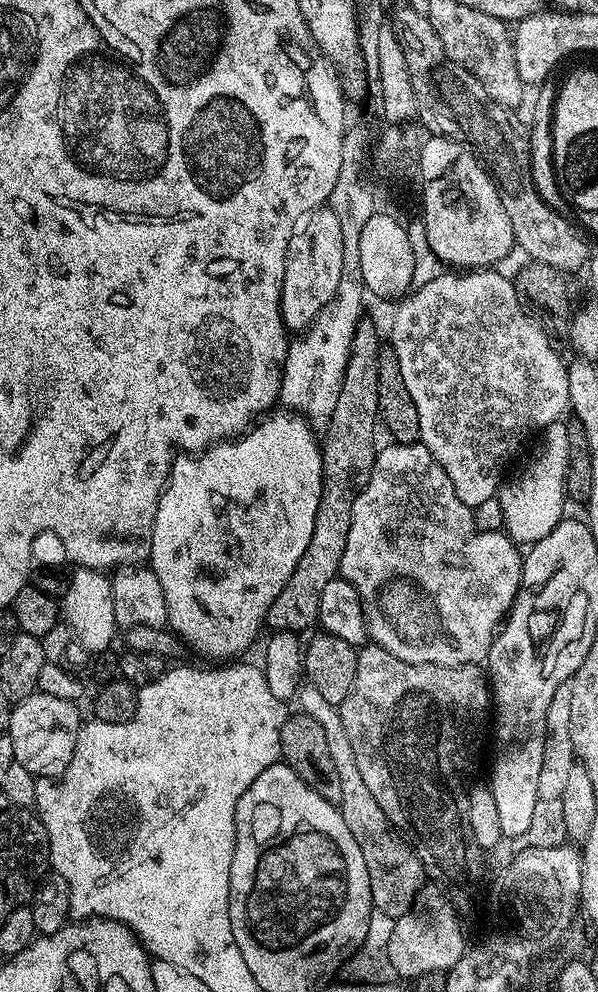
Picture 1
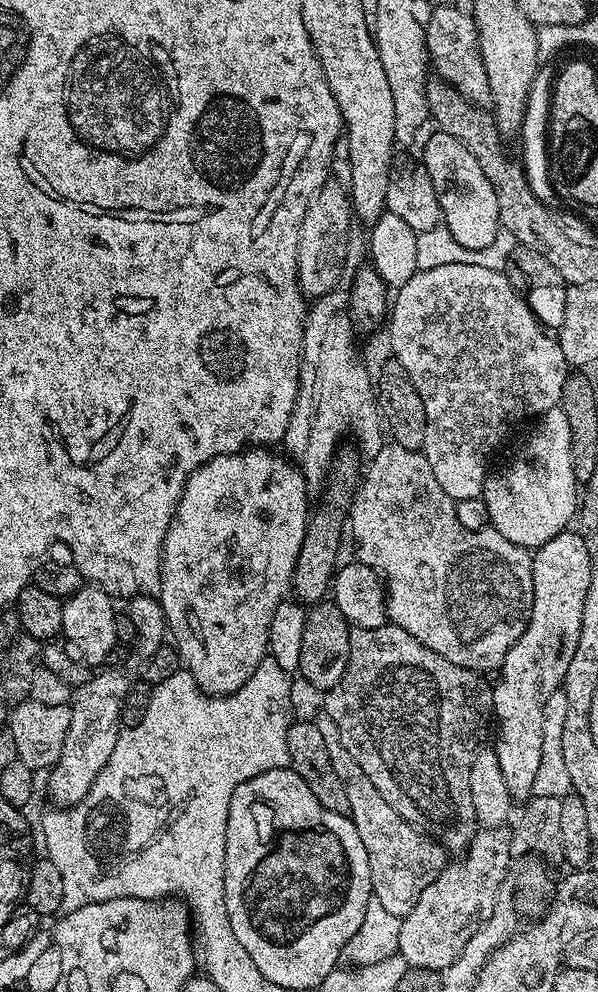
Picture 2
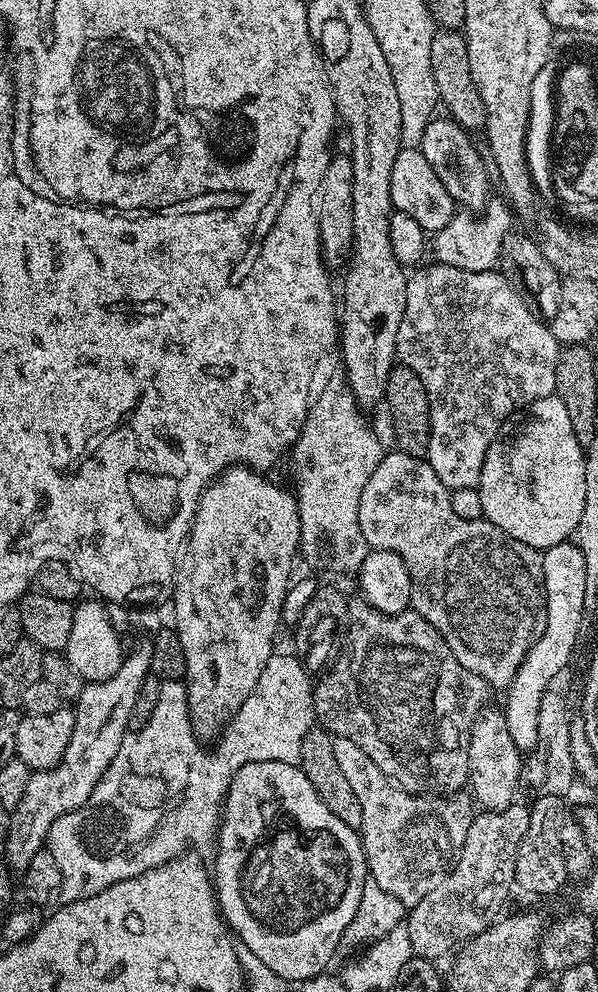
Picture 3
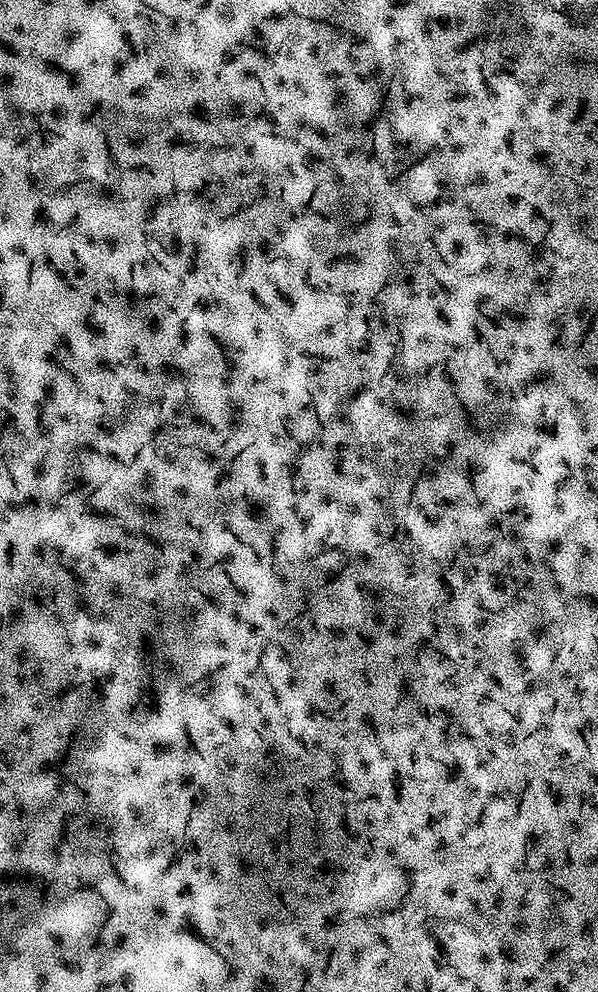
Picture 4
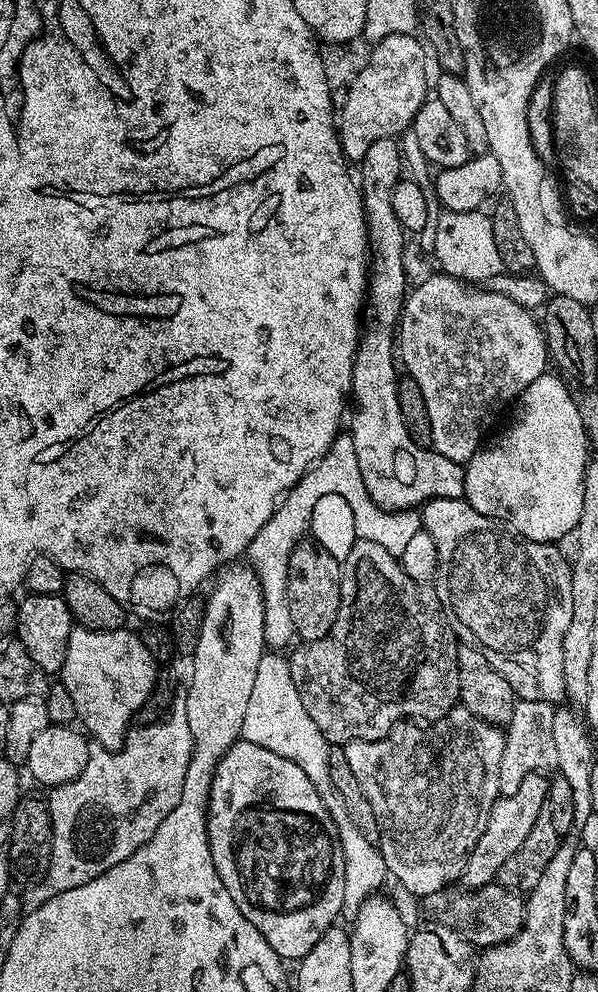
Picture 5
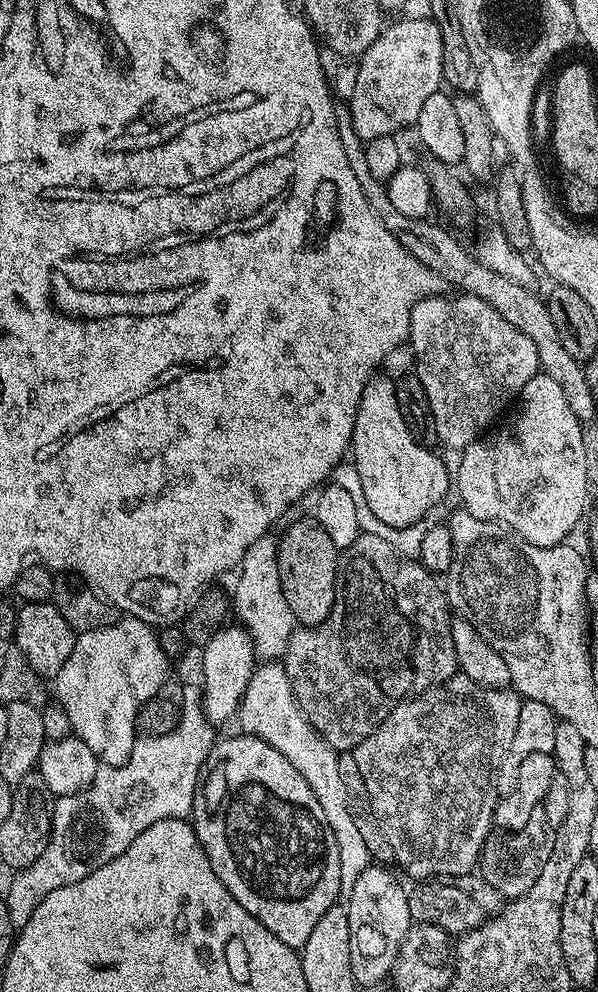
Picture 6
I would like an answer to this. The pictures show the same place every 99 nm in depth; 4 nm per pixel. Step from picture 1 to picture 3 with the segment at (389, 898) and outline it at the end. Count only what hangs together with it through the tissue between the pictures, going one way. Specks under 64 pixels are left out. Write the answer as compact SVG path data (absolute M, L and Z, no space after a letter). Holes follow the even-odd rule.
M335 737L334 758L338 761L338 770L342 770L342 775L346 782L350 782L354 794L358 794L358 806L362 806L362 826L358 831L360 841L364 843L364 860L368 864L370 879L378 882L382 890L398 898L405 909L412 909L418 902L422 902L426 894L430 894L430 890L434 890L434 886L438 886L438 882L451 874L466 842L466 830L472 825L472 816L468 812L469 801L445 798L440 794L425 798L404 791L384 776L382 770L374 766L372 759L361 748L354 746L354 742L350 742L350 738Z

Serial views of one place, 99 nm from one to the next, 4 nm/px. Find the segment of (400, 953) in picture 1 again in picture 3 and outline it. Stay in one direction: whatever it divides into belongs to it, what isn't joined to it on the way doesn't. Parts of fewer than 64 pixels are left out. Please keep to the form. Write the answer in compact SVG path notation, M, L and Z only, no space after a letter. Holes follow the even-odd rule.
M513 802L506 810L497 812L481 811L472 816L472 825L466 830L466 842L462 846L460 856L452 867L451 874L430 894L422 898L406 916L406 939L412 947L412 956L433 962L439 961L439 956L455 953L457 949L482 934L501 915L500 907L508 900L508 895L514 892L516 883L516 859L518 846L522 846L522 838L526 838L526 830L530 830L530 811L520 802Z

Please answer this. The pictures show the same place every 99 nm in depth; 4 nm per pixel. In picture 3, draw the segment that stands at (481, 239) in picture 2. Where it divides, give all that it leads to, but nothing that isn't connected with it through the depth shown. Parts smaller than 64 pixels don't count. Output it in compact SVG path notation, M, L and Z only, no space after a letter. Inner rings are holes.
M433 118L425 128L425 132L422 134L421 144L419 146L420 152L425 155L426 162L433 167L434 172L437 174L438 178L441 179L442 186L450 194L457 205L464 210L480 210L483 208L484 204L487 203L490 197L490 191L488 191L488 172L490 176L490 168L486 163L485 157L482 155L480 157L480 152L478 149L472 145L472 140L467 131L461 128L455 120L451 118Z

